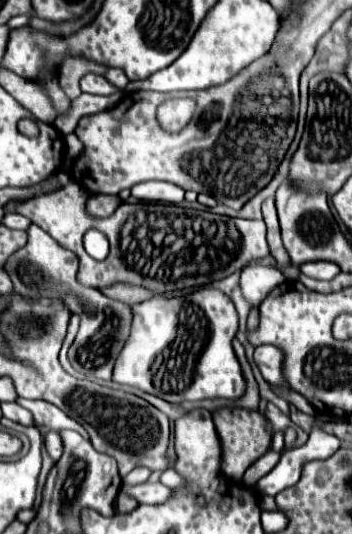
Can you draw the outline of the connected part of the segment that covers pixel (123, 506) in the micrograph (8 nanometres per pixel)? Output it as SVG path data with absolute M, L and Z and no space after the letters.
M121 492L117 496L117 500L115 500L115 508L117 508L117 512L131 512L131 510L137 508L137 502L133 498L129 498L127 494Z

